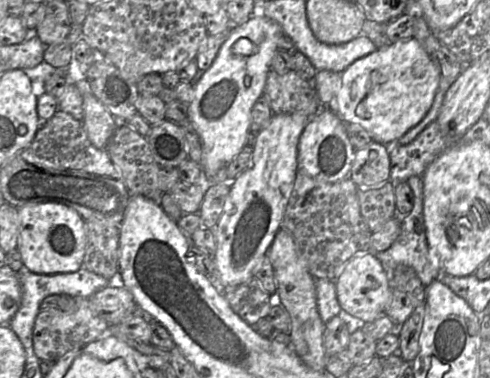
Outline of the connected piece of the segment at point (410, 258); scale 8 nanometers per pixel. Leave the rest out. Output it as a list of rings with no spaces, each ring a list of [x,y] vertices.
[[[411,176],[406,181],[413,191],[414,204],[411,212],[400,217],[400,234],[394,243],[385,251],[374,253],[382,262],[388,273],[388,278],[391,285],[391,275],[394,268],[399,264],[410,266],[416,272],[422,284],[427,287],[429,284],[439,277],[439,260],[437,256],[429,249],[426,229],[423,217],[423,181],[422,177]]]

